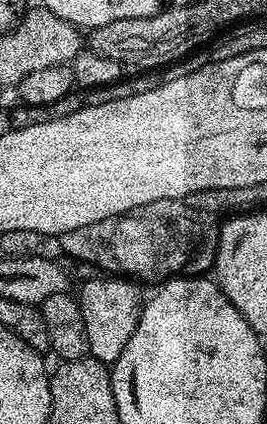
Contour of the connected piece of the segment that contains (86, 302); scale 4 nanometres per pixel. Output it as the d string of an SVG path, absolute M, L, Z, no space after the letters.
M96 275L92 277L78 292L78 300L82 307L82 320L86 322L86 339L89 354L99 361L111 363L122 355L122 347L130 343L130 335L134 335L134 327L138 327L138 319L142 308L142 296L135 289L131 280L119 275Z

